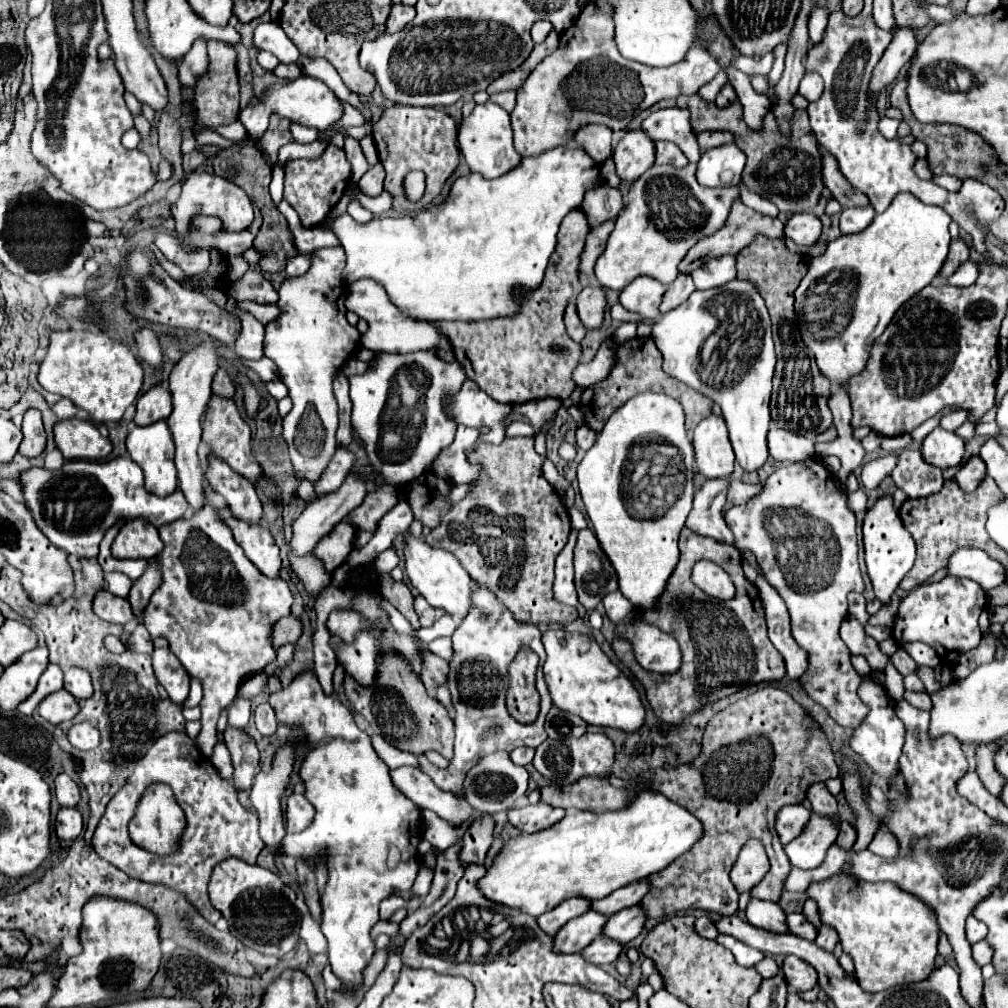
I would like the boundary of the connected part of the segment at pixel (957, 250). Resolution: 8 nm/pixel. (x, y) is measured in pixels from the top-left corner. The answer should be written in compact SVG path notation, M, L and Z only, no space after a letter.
M964 240L952 242L952 244L950 244L950 254L948 254L948 258L946 258L946 264L942 266L940 278L946 280L946 276L952 276L952 274L958 270L958 266L960 266L962 262L966 262L966 260L968 260L968 246L964 244Z

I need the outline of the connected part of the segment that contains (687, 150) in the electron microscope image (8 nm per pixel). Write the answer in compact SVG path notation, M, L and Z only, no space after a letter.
M664 108L658 112L652 112L640 126L640 130L650 140L670 140L674 142L688 158L688 162L698 162L700 158L700 146L696 142L696 136L692 134L688 112L680 108Z

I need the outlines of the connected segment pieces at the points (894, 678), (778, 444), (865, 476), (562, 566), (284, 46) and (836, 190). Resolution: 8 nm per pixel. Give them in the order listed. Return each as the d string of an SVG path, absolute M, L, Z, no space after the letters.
M888 660L886 670L884 670L884 676L886 676L886 686L888 686L888 692L892 694L892 698L902 700L902 694L904 694L904 684L902 684L902 676L900 676L900 674L898 674L898 670L894 668L892 660Z
M770 428L767 445L770 456L778 462L802 462L815 454L815 444L812 440L787 429Z
M888 454L884 458L876 458L872 462L868 462L864 468L862 468L862 484L868 488L868 490L874 490L878 488L878 484L890 476L892 468L896 464L896 456L894 454Z
M570 532L568 544L556 558L556 580L554 580L554 596L570 606L578 606L578 596L574 590L574 568L572 568L572 550L576 546L578 532Z
M276 20L260 24L254 32L254 42L258 50L272 52L284 64L298 62L298 56L300 56L298 48L290 42L290 38L286 36L286 32L280 28Z
M820 146L820 156L822 156L822 180L826 184L826 188L832 192L832 196L844 206L864 206L868 204L866 196L862 196L862 192L858 192L856 188L850 186L850 182L842 176L838 162L834 160L834 156L830 156L830 152L826 152Z

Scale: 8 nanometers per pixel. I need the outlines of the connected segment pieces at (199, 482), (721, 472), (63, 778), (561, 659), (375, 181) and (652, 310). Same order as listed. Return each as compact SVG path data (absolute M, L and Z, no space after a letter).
M202 342L196 350L188 352L178 366L174 366L172 374L170 374L170 394L172 394L172 414L168 418L168 428L174 436L174 444L176 444L176 470L178 470L178 484L180 490L184 492L188 504L192 506L192 510L198 510L204 502L204 492L206 492L206 480L204 480L204 470L200 466L200 458L198 458L198 444L200 444L200 436L202 436L202 424L200 418L210 402L212 390L212 378L218 370L216 364L216 350L212 346L212 342Z
M722 416L704 418L692 436L698 470L706 478L728 478L734 470L734 452L728 440L728 428Z
M60 774L56 780L56 798L60 802L60 806L76 806L80 800L80 788L78 784L68 776L68 774Z
M546 630L542 634L546 648L544 680L548 684L552 704L564 712L580 716L584 722L594 726L612 726L632 732L644 722L644 706L632 682L620 672L618 666L602 652L594 638L568 632L568 630Z
M380 162L358 180L358 188L364 196L378 196L384 190L384 168Z
M642 276L638 280L632 280L630 286L626 286L620 294L620 304L636 312L644 318L658 318L658 306L662 302L662 294L666 292L664 284L658 284L658 280L650 280L648 276Z

